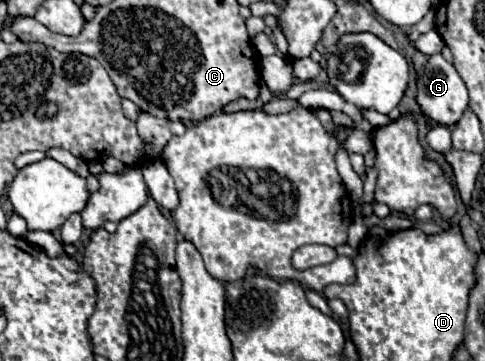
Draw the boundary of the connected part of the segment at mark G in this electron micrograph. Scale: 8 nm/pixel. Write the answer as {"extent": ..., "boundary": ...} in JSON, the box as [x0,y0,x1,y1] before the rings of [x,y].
{"extent":[417,54,469,126],"boundary":[[[433,54],[429,56],[427,64],[421,68],[419,76],[417,76],[417,106],[421,110],[421,114],[425,116],[425,120],[431,120],[439,126],[449,126],[449,124],[455,124],[463,112],[467,110],[467,102],[469,102],[469,96],[467,96],[467,88],[461,80],[461,76],[457,74],[455,66],[451,62],[447,62],[441,54]]]}

